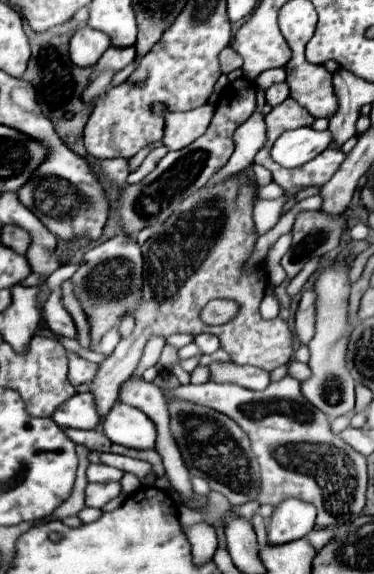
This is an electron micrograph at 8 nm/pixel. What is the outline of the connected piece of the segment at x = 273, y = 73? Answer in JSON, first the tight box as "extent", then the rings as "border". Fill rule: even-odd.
{"extent":[256,68,286,90],"border":[[[272,68],[272,70],[266,70],[264,74],[260,74],[256,78],[256,86],[260,86],[262,90],[268,90],[268,86],[282,82],[284,78],[286,78],[286,70],[284,68]]]}

